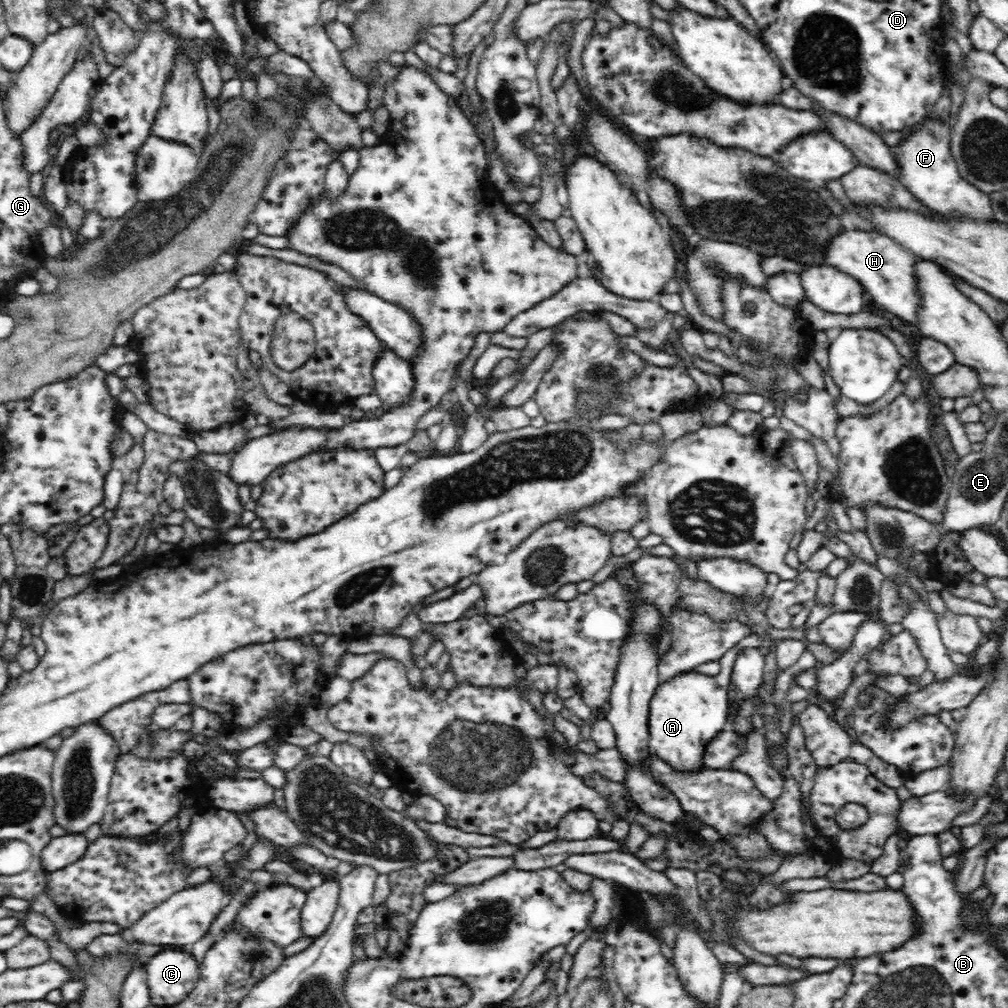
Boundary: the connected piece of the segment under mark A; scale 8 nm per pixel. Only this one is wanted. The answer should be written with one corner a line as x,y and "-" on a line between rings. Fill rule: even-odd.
749,631
748,636
739,640
719,659
721,665
719,674
720,676
724,674
724,684
720,676
706,676
694,671
694,668
690,671
681,671
668,680
660,681
650,700
648,720
650,751
664,760
667,765
674,767
676,771
703,769
704,744
710,742
715,734
722,732
731,717
728,713
728,686
731,683
731,673
738,654
748,647
767,651
774,643
769,635
761,637

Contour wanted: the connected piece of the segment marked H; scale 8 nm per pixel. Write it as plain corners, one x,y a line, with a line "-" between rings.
849,225
844,232
840,232
828,242
823,258
825,265
834,266
837,270
845,271
856,278
874,302
882,304
898,318
917,326
915,312
919,306
919,297
915,294
914,264
918,258
898,245
898,242
891,241
877,231
864,232

